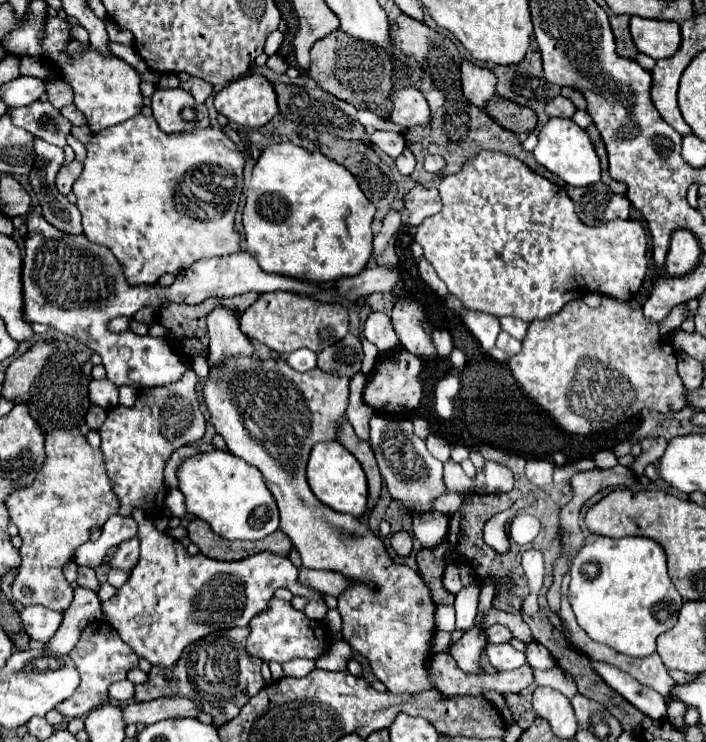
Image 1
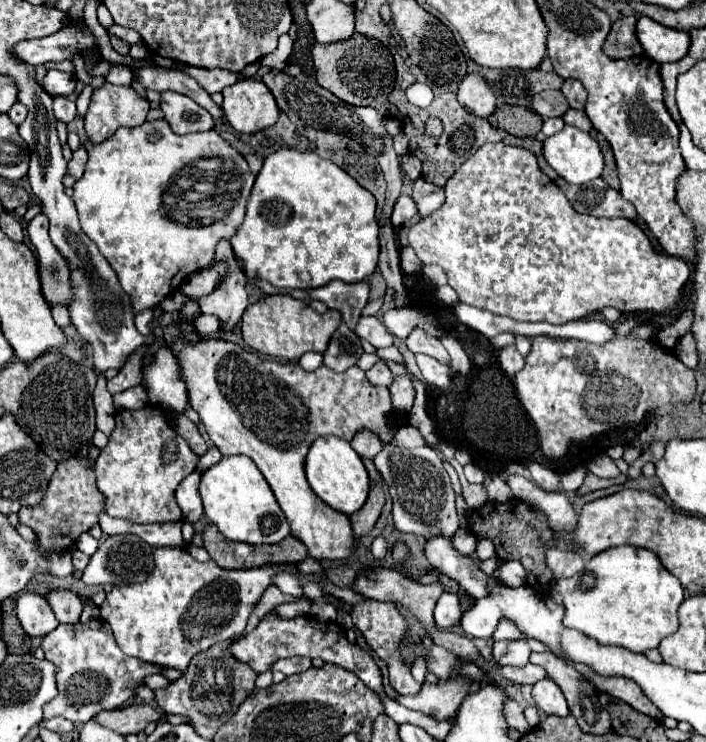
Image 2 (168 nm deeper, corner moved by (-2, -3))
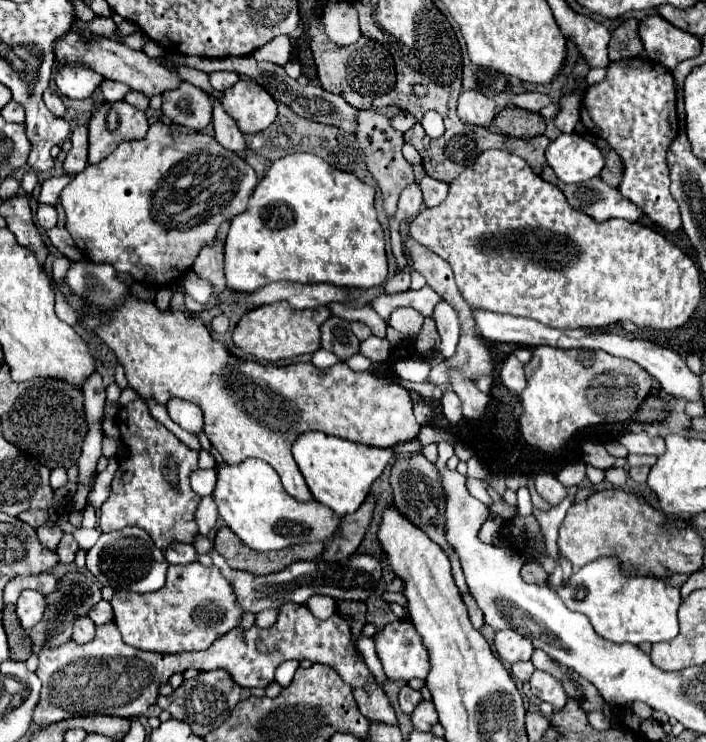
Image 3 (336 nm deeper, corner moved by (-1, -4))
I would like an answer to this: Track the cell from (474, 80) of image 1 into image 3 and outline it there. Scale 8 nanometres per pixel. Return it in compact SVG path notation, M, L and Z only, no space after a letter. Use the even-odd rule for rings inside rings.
M465 90L459 96L457 114L465 124L473 126L489 126L495 118L495 104L487 96L477 90Z

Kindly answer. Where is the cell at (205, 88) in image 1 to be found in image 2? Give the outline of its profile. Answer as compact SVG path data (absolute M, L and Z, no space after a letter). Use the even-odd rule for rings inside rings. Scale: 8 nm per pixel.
M186 67L186 73L196 79L196 83L206 89L210 95L220 93L224 87L234 85L238 81L236 73L220 71L220 69L200 69L200 67Z

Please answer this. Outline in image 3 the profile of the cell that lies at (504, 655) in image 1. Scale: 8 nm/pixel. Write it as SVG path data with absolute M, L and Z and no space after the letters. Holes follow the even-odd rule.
M499 630L495 636L495 648L501 660L505 662L521 662L531 660L533 644L527 636L521 636L517 630Z

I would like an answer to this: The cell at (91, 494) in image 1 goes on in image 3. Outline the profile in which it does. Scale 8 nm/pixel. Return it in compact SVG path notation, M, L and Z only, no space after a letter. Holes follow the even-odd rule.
M83 616L75 622L75 628L73 628L73 642L77 644L87 644L89 640L93 640L95 636L95 624L89 616Z

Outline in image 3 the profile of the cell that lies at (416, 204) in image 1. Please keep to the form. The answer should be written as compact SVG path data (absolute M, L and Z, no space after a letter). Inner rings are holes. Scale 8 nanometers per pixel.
M425 176L419 186L421 186L421 190L423 190L423 202L425 202L425 206L429 206L429 208L441 204L441 202L445 200L445 196L447 196L447 190L449 190L449 184L447 184L447 182L435 180L435 178L431 178L431 176Z

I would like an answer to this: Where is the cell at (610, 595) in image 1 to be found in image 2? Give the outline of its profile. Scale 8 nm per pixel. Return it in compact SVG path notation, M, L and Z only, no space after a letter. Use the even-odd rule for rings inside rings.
M642 547L606 549L588 559L580 573L570 579L556 579L552 587L564 597L564 625L590 635L598 643L646 653L678 629L678 607L684 589L658 563L658 555Z

